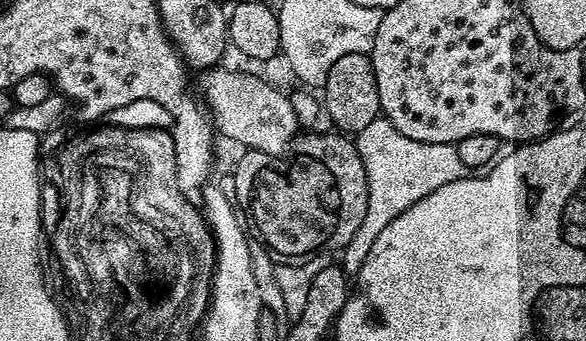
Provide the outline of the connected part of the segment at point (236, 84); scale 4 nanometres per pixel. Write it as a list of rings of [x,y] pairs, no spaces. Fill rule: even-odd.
[[[209,69],[204,72],[201,79],[199,95],[203,100],[212,120],[214,128],[221,131],[229,139],[242,143],[242,148],[250,151],[262,151],[268,155],[286,154],[287,148],[299,135],[295,109],[291,109],[291,101],[286,92],[276,91],[269,83],[264,83],[257,75],[248,75],[245,71],[221,71],[222,69]]]

